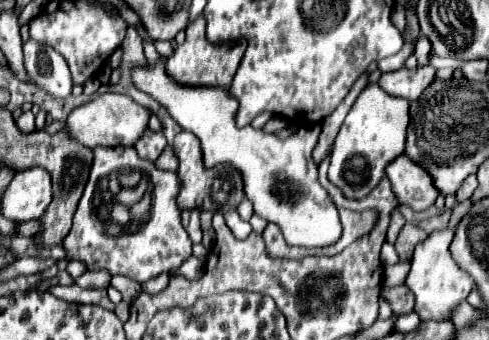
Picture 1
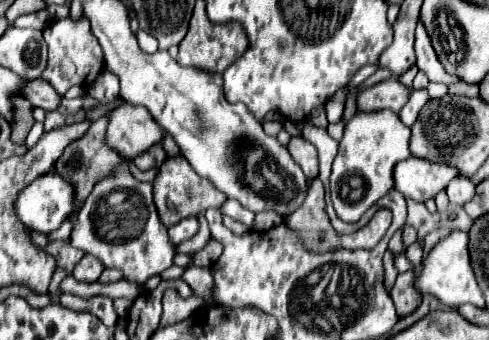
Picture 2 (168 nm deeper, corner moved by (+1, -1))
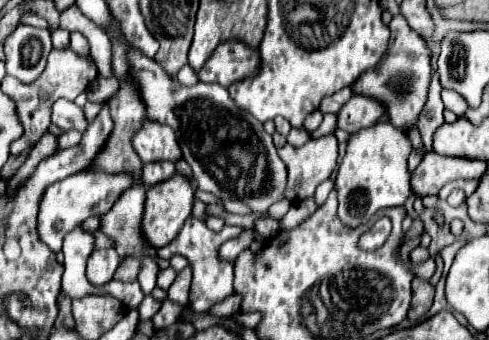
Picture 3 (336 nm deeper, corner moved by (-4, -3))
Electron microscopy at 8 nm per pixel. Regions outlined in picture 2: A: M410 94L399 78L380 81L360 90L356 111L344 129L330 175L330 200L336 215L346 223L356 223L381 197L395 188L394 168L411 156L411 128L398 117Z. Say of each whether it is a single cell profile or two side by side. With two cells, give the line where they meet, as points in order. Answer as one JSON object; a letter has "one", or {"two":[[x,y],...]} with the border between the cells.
{"A":{"two":[[357,113],[387,108],[397,114]]}}

